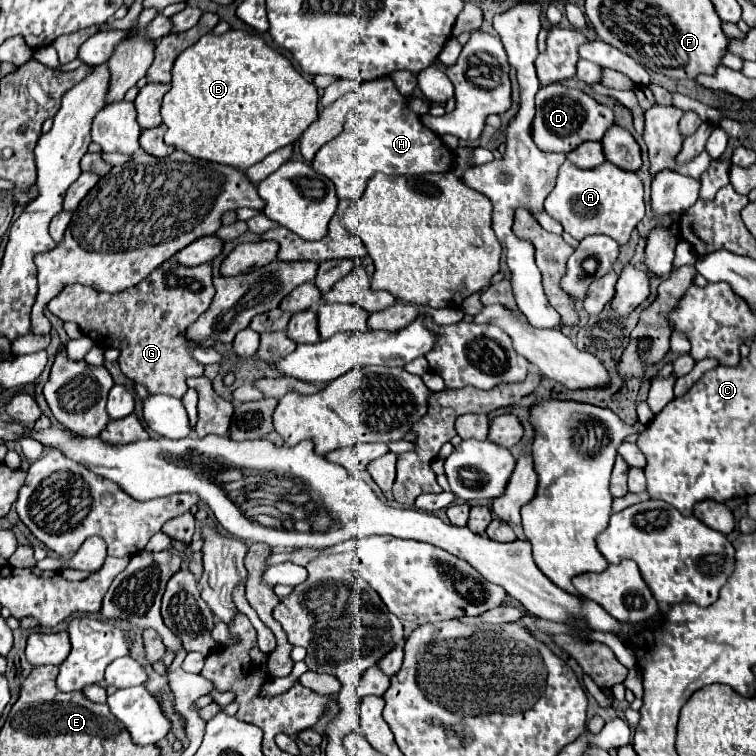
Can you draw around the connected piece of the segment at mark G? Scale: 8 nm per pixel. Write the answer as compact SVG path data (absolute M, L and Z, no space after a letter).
M174 258L158 266L146 280L124 292L108 294L90 286L66 286L50 300L48 310L62 322L76 322L84 336L102 348L118 348L118 364L122 372L148 388L152 394L168 394L182 398L186 394L186 378L202 376L204 366L190 354L190 338L186 330L210 306L214 298L212 266L182 266Z

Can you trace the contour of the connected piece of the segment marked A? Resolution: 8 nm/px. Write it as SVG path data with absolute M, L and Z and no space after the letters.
M566 160L558 170L556 186L548 194L544 210L562 224L564 232L576 240L582 240L590 234L606 234L622 246L630 240L632 230L644 218L642 182L634 172L626 172L610 162L604 162L592 170L582 170Z

